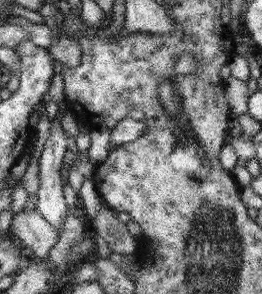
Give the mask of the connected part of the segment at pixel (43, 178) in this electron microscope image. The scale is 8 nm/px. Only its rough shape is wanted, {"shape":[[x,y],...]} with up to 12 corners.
{"shape":[[57,120],[38,158],[35,212],[60,233],[69,214],[60,173],[67,151]]}

